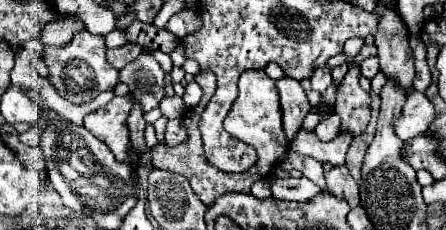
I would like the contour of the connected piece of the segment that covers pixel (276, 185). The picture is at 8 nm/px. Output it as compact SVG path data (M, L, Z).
M274 178L270 180L270 190L272 190L272 198L278 200L296 200L296 202L304 202L314 198L316 194L320 194L322 190L308 178Z

